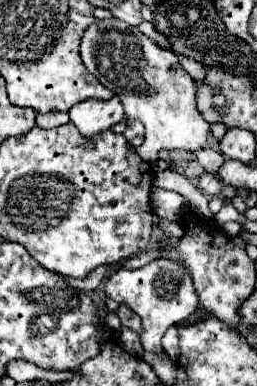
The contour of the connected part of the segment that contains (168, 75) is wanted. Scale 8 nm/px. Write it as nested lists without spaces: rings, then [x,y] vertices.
[[[104,18],[104,20],[92,22],[86,28],[86,32],[80,40],[80,58],[82,58],[82,64],[86,66],[86,70],[90,74],[94,74],[102,86],[106,86],[106,88],[110,88],[112,92],[118,94],[118,98],[124,104],[126,116],[138,118],[144,124],[144,128],[146,128],[144,144],[140,148],[136,148],[138,156],[144,162],[154,164],[154,160],[158,160],[160,150],[184,148],[184,150],[194,152],[194,150],[200,150],[200,148],[206,146],[206,142],[210,138],[210,124],[206,124],[206,120],[196,110],[194,80],[190,78],[190,74],[182,66],[178,66],[174,52],[160,48],[148,36],[144,36],[138,28],[132,28],[132,26],[124,24],[122,20]]]

